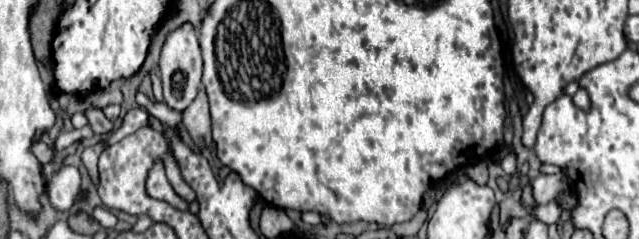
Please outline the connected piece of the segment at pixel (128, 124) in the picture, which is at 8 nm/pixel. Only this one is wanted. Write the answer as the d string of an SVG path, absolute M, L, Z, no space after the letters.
M135 108L135 110L129 110L121 122L121 126L105 140L105 146L109 144L115 144L119 140L123 140L125 136L137 132L139 128L145 128L149 126L149 112L147 110L141 110L141 108Z

